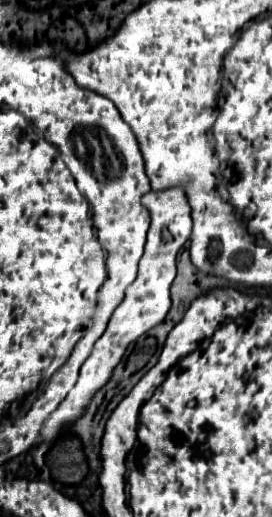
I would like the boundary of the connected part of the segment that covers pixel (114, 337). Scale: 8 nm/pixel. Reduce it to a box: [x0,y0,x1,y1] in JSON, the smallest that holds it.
[40,187,192,441]

